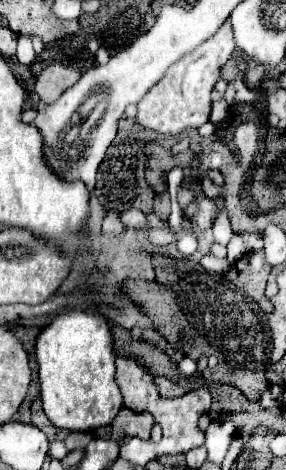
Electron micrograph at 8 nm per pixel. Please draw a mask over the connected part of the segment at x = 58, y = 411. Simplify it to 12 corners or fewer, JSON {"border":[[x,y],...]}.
{"border":[[96,308],[36,342],[40,398],[68,432],[110,426],[122,394]]}

